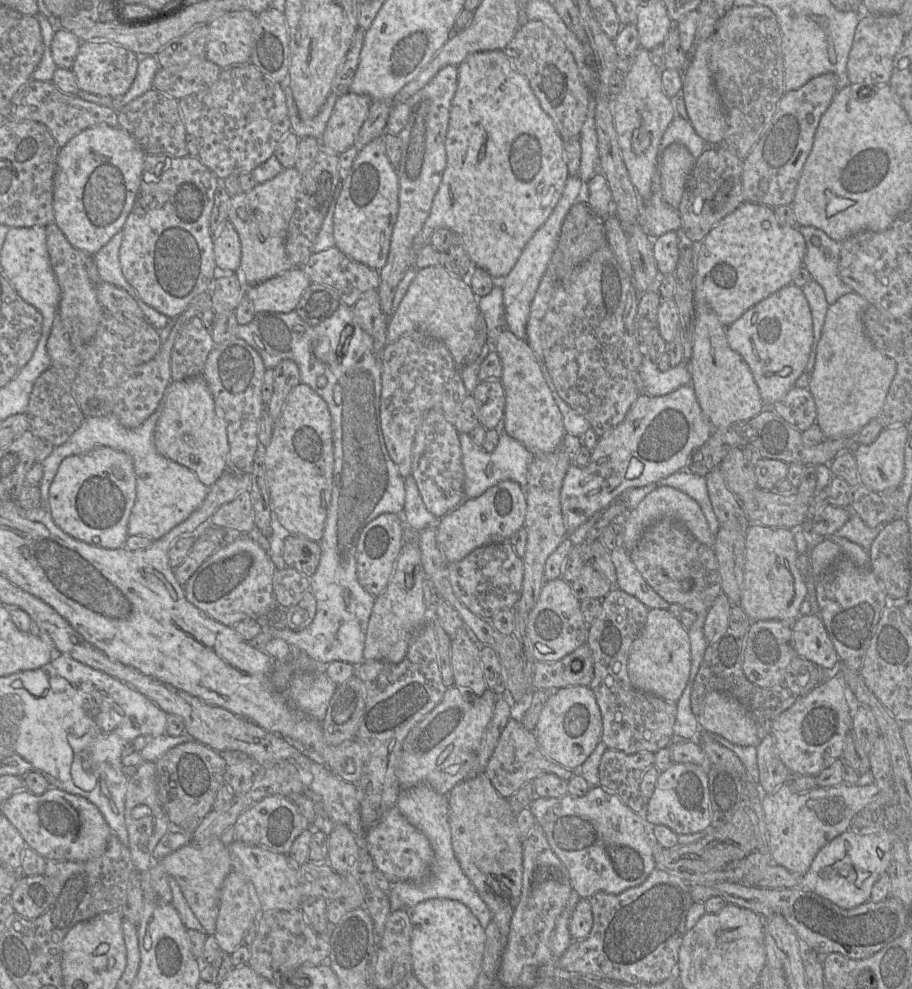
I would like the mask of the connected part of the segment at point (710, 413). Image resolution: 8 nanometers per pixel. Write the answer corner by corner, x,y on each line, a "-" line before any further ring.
696,306
695,338
689,362
692,386
714,430
721,430
737,422
747,421
766,407
759,388
745,359
728,343
727,326
706,306

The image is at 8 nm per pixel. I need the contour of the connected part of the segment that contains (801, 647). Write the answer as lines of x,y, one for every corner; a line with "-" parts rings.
800,615
792,622
790,628
791,646
795,655
814,663
821,669
831,669
839,661
821,616

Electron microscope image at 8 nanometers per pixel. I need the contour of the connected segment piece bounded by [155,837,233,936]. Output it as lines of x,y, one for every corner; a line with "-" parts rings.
220,837
209,841
191,841
155,862
162,864
169,877
175,878
192,912
205,929
206,934
208,936
214,935
220,907
221,887
226,876
233,870
228,847
222,843

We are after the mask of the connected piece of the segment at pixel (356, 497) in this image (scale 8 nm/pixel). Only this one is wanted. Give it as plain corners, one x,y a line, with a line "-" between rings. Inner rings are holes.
341,302
338,306
337,310
333,313
332,316
325,319
323,322
316,326
311,326
305,323
296,310
288,312
288,313
280,313
280,312
261,312
255,313
254,319
246,325
239,325
237,329
237,337
244,340
247,344
253,347
259,355
262,357
263,364
266,369
274,369
282,360
290,359
296,362
299,367
300,371
300,380
302,383
307,384
311,387
319,396
321,396
324,401
327,403
331,419
332,419
332,439
333,439
333,446
334,446
334,471
333,471
333,483
332,483
332,497
331,502
327,512
327,518
325,522
325,528
323,537
319,542
321,548
321,557
317,567
316,572
310,578
310,591
314,595
316,599
316,614
312,621
312,623
305,628
303,631
294,632
287,628
283,630
277,630
273,628
268,628
264,626
262,632
256,636
254,639
249,641
248,643
258,650
264,650
266,644
269,640
273,638
278,638
284,640
288,645
290,645
294,650
301,652
307,655
311,660
313,660
317,665
325,667
331,662
334,661
341,661
353,666
359,666
363,662
363,652
365,647
365,640
366,640
366,631
368,628
369,619
372,613
372,609
375,603
376,597
369,594
358,582
357,579
357,546
360,539
360,535
365,528
365,526
376,519
381,514
399,514
402,516
404,524
408,527
405,531
405,542
416,542
417,543
417,533
421,532
425,528
429,526
436,526
438,519
436,516
431,514
425,507
421,495
418,491
417,484
413,478
413,476
409,476
407,478
403,478
395,463
391,460
386,444
384,441
384,436
381,427
381,417
380,417
380,406
381,406
381,392
382,392
382,368
381,362
379,359
380,354
376,354
373,348
373,339
372,337
357,323
356,317
354,315
353,307
347,306
-
349,325
354,327
354,332
349,340
349,345
347,348
346,353
343,355
342,358
337,355
337,348
340,342
340,337
344,328
-
324,376
327,378
327,385
325,387
319,387
317,384
317,380
319,377

